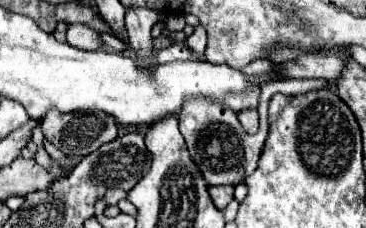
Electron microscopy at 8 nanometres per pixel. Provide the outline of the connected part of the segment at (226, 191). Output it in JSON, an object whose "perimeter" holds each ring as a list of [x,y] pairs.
{"perimeter":[[[218,185],[218,187],[210,187],[208,189],[210,191],[210,197],[212,197],[212,201],[214,201],[214,205],[216,205],[216,209],[226,209],[226,205],[234,199],[234,187],[230,187],[230,185]]]}

